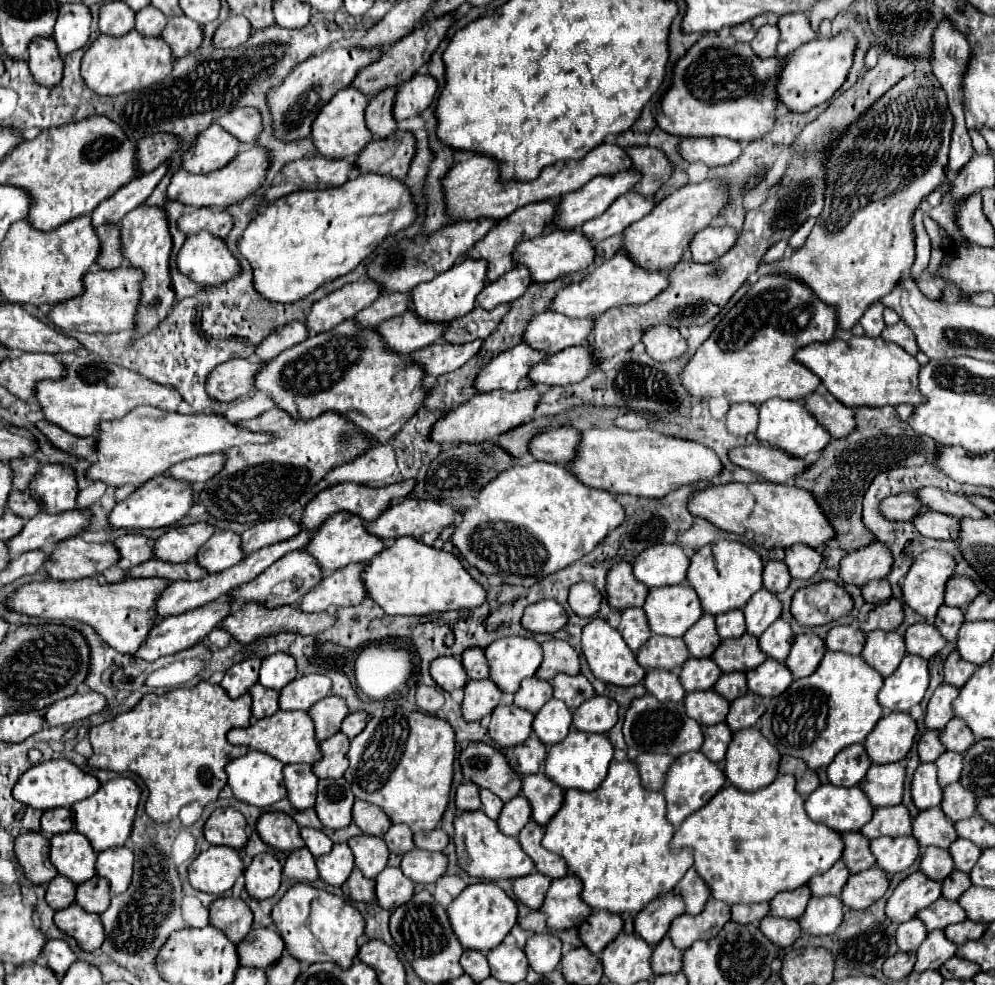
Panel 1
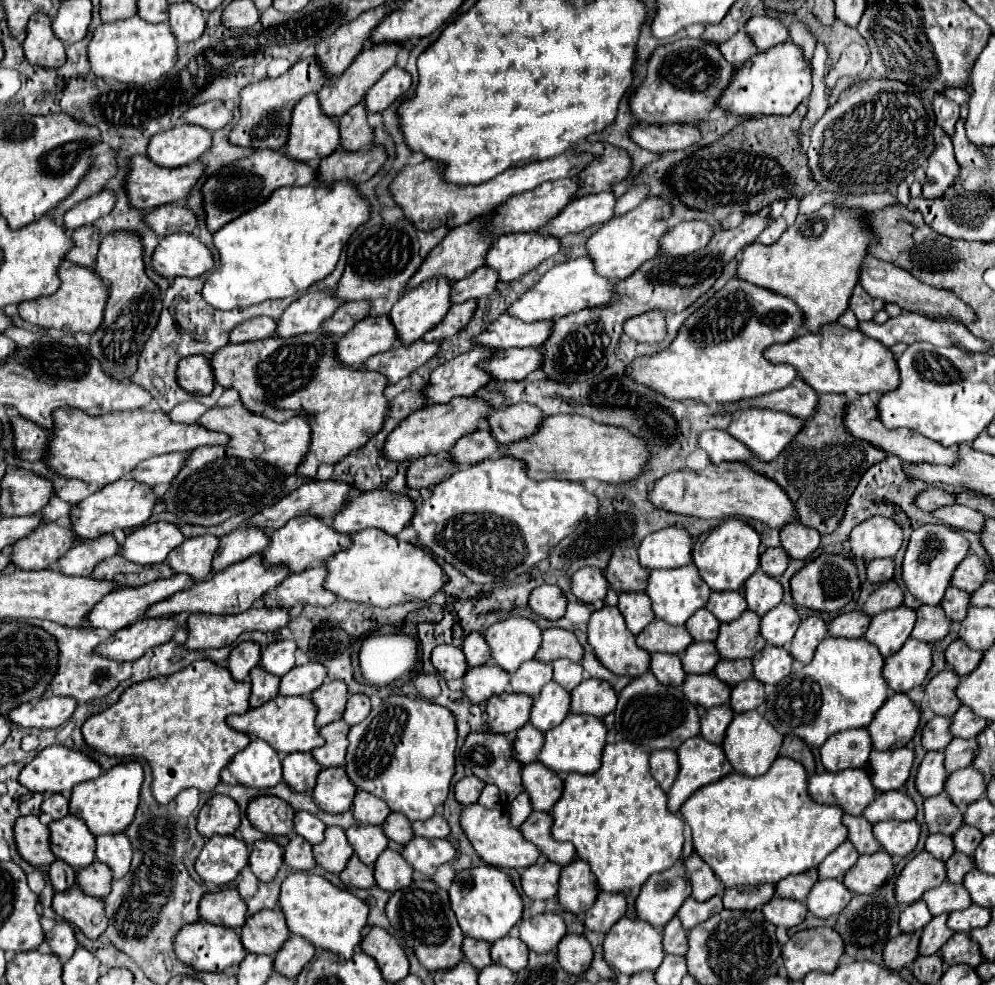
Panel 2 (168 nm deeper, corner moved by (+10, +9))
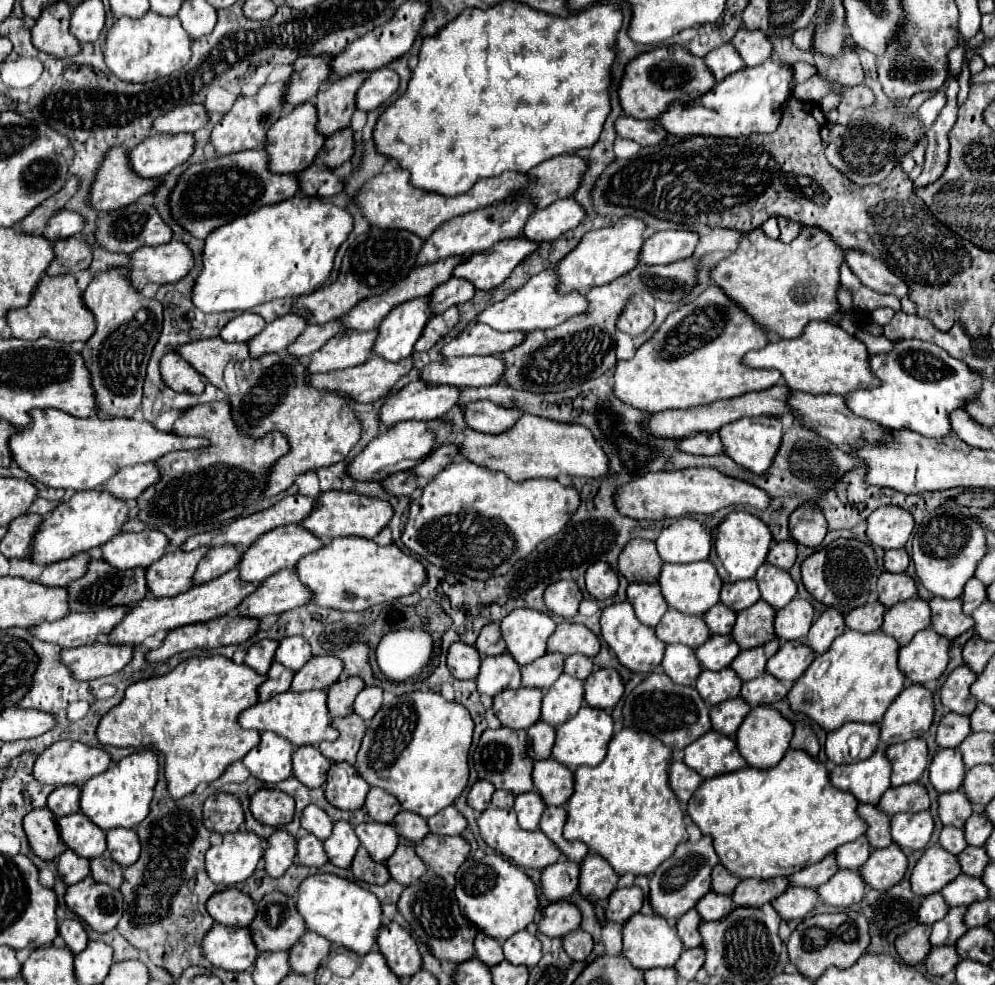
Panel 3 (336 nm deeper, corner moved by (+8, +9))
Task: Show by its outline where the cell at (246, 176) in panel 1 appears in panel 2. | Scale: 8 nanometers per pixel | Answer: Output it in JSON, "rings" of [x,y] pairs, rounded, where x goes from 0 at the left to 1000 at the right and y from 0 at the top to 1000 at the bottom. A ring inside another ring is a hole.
{"rings":[[[137,157],[133,161],[133,172],[127,182],[131,208],[137,212],[149,214],[149,212],[155,212],[155,210],[167,208],[167,206],[183,206],[193,196],[193,190],[199,186],[199,182],[205,178],[205,172],[207,172],[207,168],[203,163],[185,168],[185,170],[177,170],[177,172],[169,172],[169,170],[161,170],[161,168],[153,165],[151,159]]]}

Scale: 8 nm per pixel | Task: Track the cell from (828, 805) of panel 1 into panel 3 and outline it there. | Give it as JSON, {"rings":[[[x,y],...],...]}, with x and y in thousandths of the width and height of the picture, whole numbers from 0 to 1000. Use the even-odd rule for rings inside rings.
{"rings":[[[882,760],[876,769],[852,777],[840,777],[834,785],[838,799],[854,803],[864,815],[882,815],[886,805],[894,799],[894,773],[888,760]]]}

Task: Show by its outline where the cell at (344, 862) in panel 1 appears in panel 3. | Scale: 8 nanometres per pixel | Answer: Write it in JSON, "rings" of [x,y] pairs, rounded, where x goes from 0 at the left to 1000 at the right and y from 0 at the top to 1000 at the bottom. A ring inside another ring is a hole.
{"rings":[[[338,834],[334,848],[326,854],[330,872],[338,880],[352,880],[360,858],[362,854],[356,846],[356,840],[350,834]]]}

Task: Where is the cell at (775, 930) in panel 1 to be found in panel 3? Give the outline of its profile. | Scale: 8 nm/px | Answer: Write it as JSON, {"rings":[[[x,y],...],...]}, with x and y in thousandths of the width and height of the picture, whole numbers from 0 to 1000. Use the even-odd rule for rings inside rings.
{"rings":[[[794,898],[790,907],[786,907],[776,915],[776,919],[786,933],[794,935],[794,933],[810,931],[818,923],[820,915],[822,915],[822,907],[818,903]]]}

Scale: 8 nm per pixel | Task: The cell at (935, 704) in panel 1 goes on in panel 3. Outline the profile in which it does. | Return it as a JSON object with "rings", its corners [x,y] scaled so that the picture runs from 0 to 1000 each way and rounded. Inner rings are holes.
{"rings":[[[973,675],[961,677],[947,697],[949,718],[953,718],[955,722],[965,724],[965,726],[975,726],[983,716],[983,712],[975,706],[975,695],[981,691],[981,687],[983,685],[977,683],[977,679]]]}

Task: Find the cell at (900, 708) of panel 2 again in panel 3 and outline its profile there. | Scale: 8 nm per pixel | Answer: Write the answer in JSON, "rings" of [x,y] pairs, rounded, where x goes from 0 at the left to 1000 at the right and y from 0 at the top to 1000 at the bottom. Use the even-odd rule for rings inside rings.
{"rings":[[[923,693],[909,697],[884,734],[886,756],[894,758],[898,754],[909,754],[923,744],[931,744],[939,732],[939,722],[937,702]]]}

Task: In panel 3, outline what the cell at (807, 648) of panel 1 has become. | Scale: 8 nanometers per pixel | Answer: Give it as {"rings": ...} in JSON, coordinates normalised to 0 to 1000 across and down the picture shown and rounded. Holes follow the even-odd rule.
{"rings":[[[834,616],[828,622],[824,622],[818,628],[818,635],[814,637],[814,643],[810,647],[810,653],[820,661],[820,663],[830,663],[840,647],[844,647],[850,641],[848,632],[848,622]]]}

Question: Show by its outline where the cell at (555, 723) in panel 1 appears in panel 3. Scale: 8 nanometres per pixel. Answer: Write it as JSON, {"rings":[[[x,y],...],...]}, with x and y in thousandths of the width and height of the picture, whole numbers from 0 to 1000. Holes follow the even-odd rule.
{"rings":[[[567,683],[547,706],[545,732],[559,738],[575,730],[585,718],[585,714],[587,714],[587,691]]]}

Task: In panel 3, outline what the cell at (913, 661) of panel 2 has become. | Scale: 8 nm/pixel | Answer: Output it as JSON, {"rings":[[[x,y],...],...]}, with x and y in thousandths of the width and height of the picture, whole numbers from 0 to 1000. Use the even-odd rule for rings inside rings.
{"rings":[[[939,639],[925,641],[911,657],[905,659],[905,679],[915,693],[929,695],[943,689],[953,677],[955,649],[943,645]]]}

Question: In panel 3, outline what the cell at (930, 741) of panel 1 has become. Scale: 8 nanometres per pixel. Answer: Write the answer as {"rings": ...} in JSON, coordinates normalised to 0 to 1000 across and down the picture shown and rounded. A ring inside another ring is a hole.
{"rings":[[[951,724],[943,736],[941,752],[945,758],[963,758],[977,744],[975,728],[963,724]]]}

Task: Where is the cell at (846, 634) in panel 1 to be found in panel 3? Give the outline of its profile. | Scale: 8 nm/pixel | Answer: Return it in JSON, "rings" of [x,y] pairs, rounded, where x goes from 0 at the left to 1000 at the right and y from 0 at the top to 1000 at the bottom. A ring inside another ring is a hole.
{"rings":[[[882,610],[870,612],[866,616],[856,618],[850,624],[850,637],[858,639],[858,641],[864,641],[864,643],[882,641],[888,632],[888,622],[890,622],[890,616],[886,612],[882,612]]]}

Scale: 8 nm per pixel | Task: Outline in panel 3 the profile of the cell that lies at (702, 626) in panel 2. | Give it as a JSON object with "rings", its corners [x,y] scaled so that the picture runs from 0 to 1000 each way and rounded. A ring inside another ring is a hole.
{"rings":[[[720,612],[708,622],[708,630],[714,637],[714,643],[732,645],[740,632],[740,620],[732,618],[728,612]]]}

